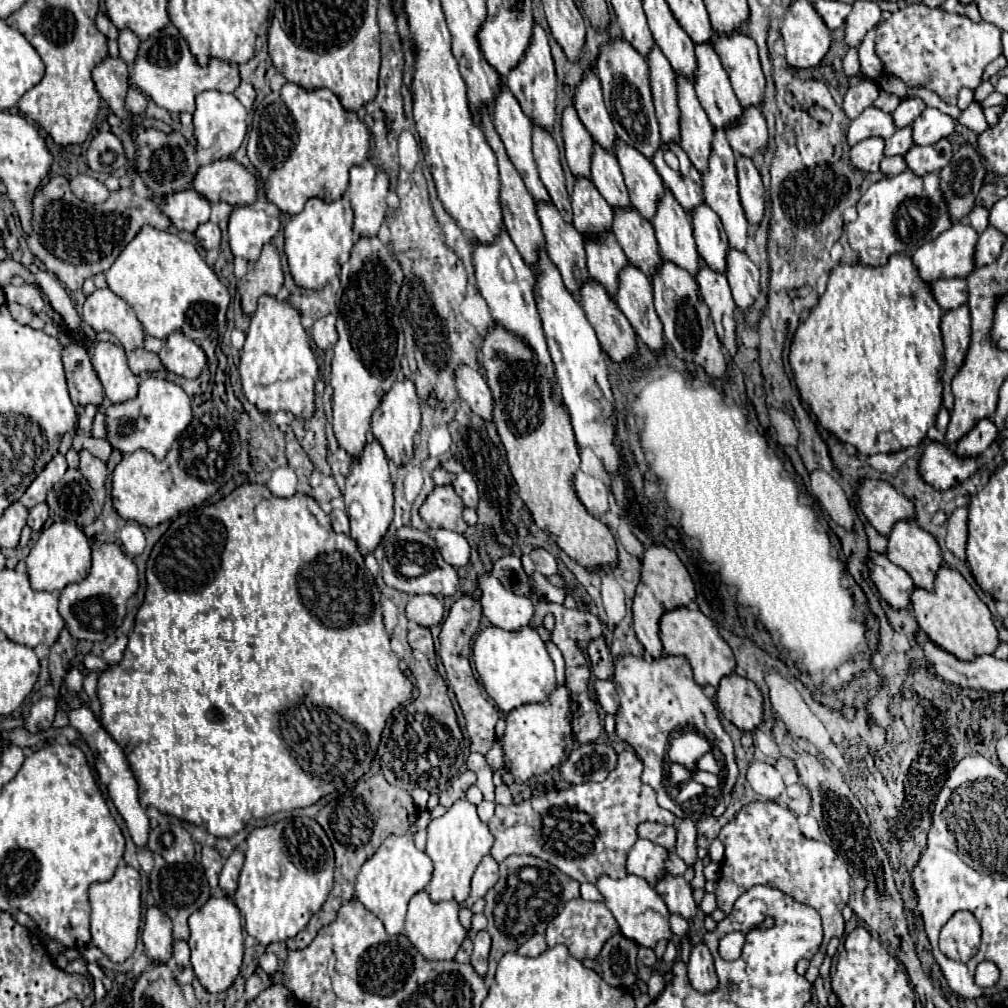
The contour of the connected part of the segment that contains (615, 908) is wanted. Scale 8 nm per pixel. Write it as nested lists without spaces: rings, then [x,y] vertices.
[[[628,875],[624,879],[610,879],[610,877],[602,877],[596,883],[598,891],[604,895],[606,899],[606,907],[612,911],[614,919],[618,921],[618,927],[622,931],[622,935],[626,935],[628,939],[636,941],[642,947],[650,947],[654,949],[658,945],[658,941],[672,939],[672,929],[670,929],[670,913],[666,911],[666,905],[662,903],[662,897],[640,877],[636,875]]]

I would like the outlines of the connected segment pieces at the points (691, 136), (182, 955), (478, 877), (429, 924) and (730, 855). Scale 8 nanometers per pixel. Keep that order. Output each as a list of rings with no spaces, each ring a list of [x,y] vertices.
[[[676,75],[678,83],[678,103],[682,111],[682,141],[680,147],[686,151],[692,165],[704,173],[708,167],[712,141],[714,141],[714,127],[708,121],[706,111],[698,103],[694,95],[694,87],[686,77]]]
[[[174,941],[172,949],[174,949],[172,951],[172,959],[176,961],[176,965],[180,969],[190,967],[190,947],[188,947],[188,943],[186,941]]]
[[[486,855],[486,857],[480,861],[480,865],[478,865],[474,877],[472,877],[472,893],[470,893],[470,899],[466,901],[466,907],[470,909],[476,899],[484,897],[486,891],[488,891],[496,881],[498,881],[498,863],[494,861],[492,855]]]
[[[426,891],[414,895],[408,903],[404,935],[426,961],[452,961],[466,937],[466,929],[458,921],[458,903],[432,903]]]
[[[756,801],[744,805],[738,815],[722,827],[718,839],[726,847],[720,881],[716,887],[718,907],[724,911],[724,915],[730,915],[734,901],[754,885],[780,889],[792,899],[810,905],[820,913],[824,925],[824,943],[822,949],[818,949],[818,953],[810,959],[810,967],[804,975],[808,983],[814,983],[818,969],[826,957],[828,941],[832,937],[842,939],[844,935],[842,909],[850,897],[850,875],[846,871],[846,865],[830,845],[806,839],[798,829],[794,813],[774,801]]]

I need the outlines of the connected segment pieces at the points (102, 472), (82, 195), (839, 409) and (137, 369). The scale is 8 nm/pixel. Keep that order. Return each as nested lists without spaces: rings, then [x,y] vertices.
[[[82,449],[80,451],[80,473],[86,477],[86,481],[90,483],[92,489],[102,489],[106,483],[106,463],[100,461],[98,457],[94,457],[90,451]]]
[[[78,175],[78,177],[70,179],[70,187],[72,187],[74,195],[86,203],[104,203],[110,195],[110,191],[104,187],[104,183],[100,183],[98,179],[94,179],[90,175]]]
[[[902,253],[892,255],[888,265],[884,265],[884,267],[868,267],[868,265],[862,265],[862,263],[838,265],[830,273],[826,293],[820,297],[820,301],[816,305],[816,311],[812,309],[808,319],[804,323],[800,323],[800,327],[794,335],[794,345],[790,349],[790,367],[794,371],[798,391],[800,391],[802,399],[812,407],[820,425],[824,429],[828,429],[830,433],[834,433],[840,441],[854,445],[864,455],[896,453],[896,451],[902,451],[902,449],[908,449],[908,447],[918,447],[924,441],[928,429],[934,427],[936,415],[942,407],[942,367],[944,367],[942,331],[940,331],[942,315],[944,315],[944,309],[938,305],[938,301],[934,299],[934,293],[930,291],[930,285],[918,275],[918,269],[912,263],[912,257],[908,257],[908,255],[902,255]]]
[[[138,349],[138,351],[128,353],[128,365],[130,365],[134,375],[142,375],[142,373],[152,373],[152,371],[162,371],[164,369],[160,357],[156,353],[146,351],[146,349]]]

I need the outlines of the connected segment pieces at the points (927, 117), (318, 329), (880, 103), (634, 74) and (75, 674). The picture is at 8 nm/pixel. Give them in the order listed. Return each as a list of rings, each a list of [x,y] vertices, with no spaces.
[[[928,107],[918,115],[918,119],[912,123],[914,129],[914,143],[916,145],[934,145],[944,137],[950,137],[954,133],[956,121],[942,113],[940,109]]]
[[[326,315],[326,317],[320,317],[314,327],[312,327],[312,339],[314,343],[320,347],[320,349],[328,349],[330,345],[336,343],[338,339],[338,333],[336,333],[336,315]]]
[[[880,91],[880,97],[874,101],[874,105],[886,113],[894,113],[894,109],[900,105],[900,97],[892,95],[892,93],[886,93],[886,91]]]
[[[616,41],[612,45],[604,45],[600,49],[600,57],[596,63],[596,71],[602,83],[604,91],[604,103],[608,107],[608,113],[612,117],[614,129],[618,139],[622,139],[626,145],[640,151],[646,159],[652,159],[654,153],[660,149],[660,129],[658,119],[654,115],[654,99],[650,91],[650,73],[648,63],[638,55],[630,43]]]
[[[72,669],[66,673],[66,687],[70,691],[80,691],[82,689],[82,673],[78,669]]]

